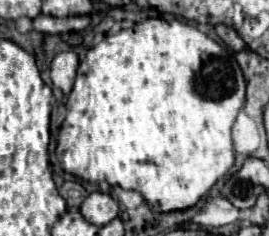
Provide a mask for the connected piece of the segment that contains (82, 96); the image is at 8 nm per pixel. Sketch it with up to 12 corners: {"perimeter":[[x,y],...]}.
{"perimeter":[[148,18],[90,47],[66,173],[192,207],[234,163],[234,55]]}

